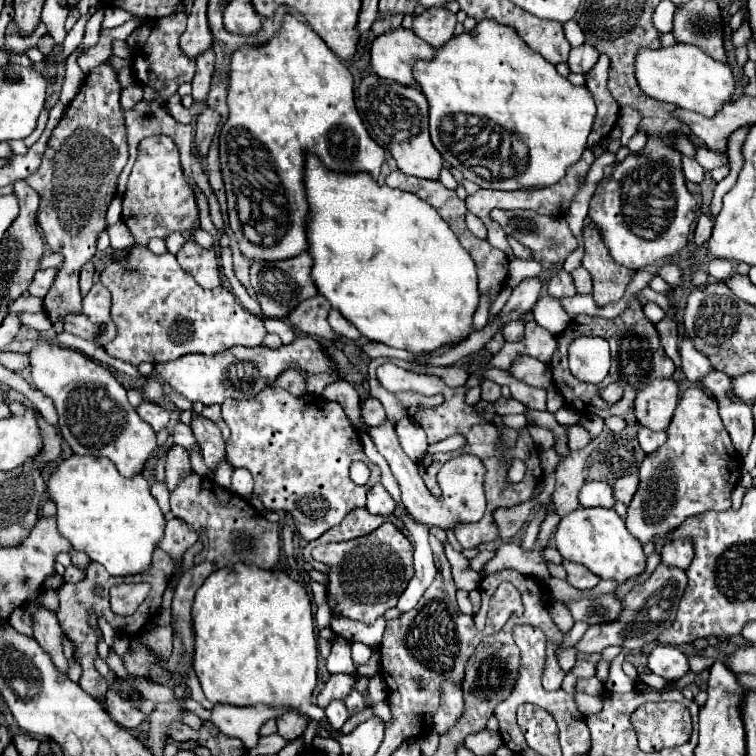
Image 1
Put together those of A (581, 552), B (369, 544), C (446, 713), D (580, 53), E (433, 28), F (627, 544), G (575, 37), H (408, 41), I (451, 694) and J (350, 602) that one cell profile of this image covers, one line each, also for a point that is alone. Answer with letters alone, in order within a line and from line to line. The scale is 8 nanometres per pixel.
A F
B J
C I
D
E
G
H

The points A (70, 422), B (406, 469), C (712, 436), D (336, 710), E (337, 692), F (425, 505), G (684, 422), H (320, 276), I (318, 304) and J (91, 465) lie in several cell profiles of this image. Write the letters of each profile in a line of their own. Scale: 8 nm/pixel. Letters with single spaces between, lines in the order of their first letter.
A
B F
C G
D
E
H
I
J

